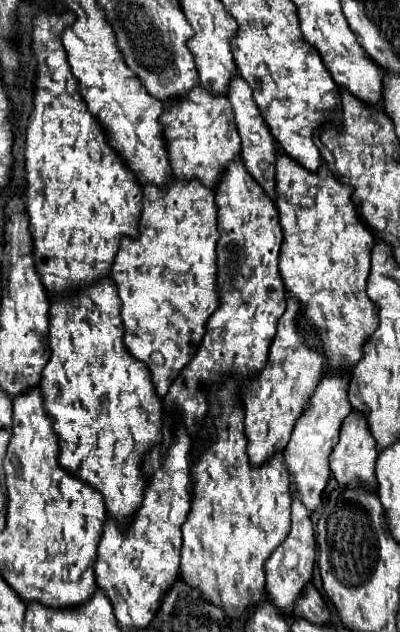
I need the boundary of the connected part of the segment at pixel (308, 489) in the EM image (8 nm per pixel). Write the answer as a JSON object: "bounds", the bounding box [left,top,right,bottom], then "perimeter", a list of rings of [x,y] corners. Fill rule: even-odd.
{"bounds":[284,372,352,512],"perimeter":[[[348,372],[340,374],[324,374],[314,390],[314,396],[310,398],[310,406],[306,414],[296,422],[292,438],[288,446],[284,448],[284,462],[290,474],[292,482],[292,492],[298,496],[308,512],[316,512],[322,504],[322,494],[328,486],[330,480],[330,468],[328,468],[328,456],[332,448],[338,442],[338,432],[344,422],[344,418],[352,412],[350,402],[348,402]]]}

